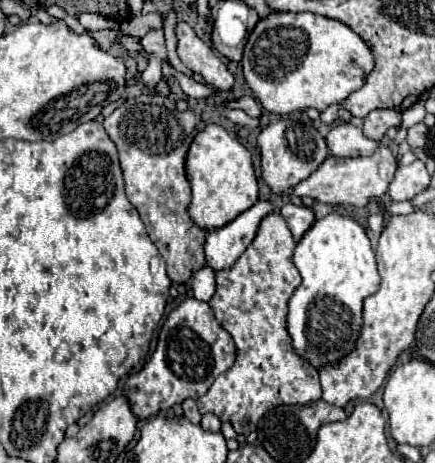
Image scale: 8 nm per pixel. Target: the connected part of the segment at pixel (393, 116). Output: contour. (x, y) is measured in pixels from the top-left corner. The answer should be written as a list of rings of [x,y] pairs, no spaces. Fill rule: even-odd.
[[[375,109],[365,117],[363,129],[389,129],[395,127],[397,121],[401,121],[401,113],[393,109]]]

